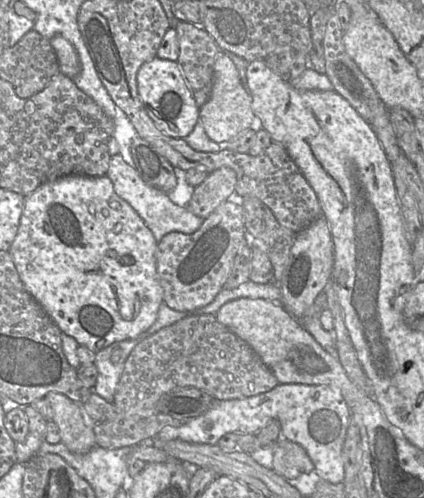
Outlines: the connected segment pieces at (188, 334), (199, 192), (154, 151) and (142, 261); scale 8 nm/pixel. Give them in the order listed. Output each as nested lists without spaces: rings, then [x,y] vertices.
[[[202,314],[196,316],[185,317],[170,326],[164,327],[157,331],[156,333],[150,335],[143,341],[141,341],[129,354],[122,375],[120,377],[119,383],[116,388],[116,392],[113,399],[113,405],[118,408],[125,415],[131,417],[149,418],[159,413],[158,403],[162,395],[175,389],[180,388],[198,388],[210,394],[215,400],[233,400],[248,398],[256,396],[261,393],[268,392],[272,390],[275,386],[279,384],[277,378],[273,372],[266,366],[262,361],[260,356],[253,350],[253,348],[246,343],[243,339],[238,337],[234,332],[228,329],[226,326],[221,324],[217,318],[216,314]]]
[[[218,168],[210,172],[201,184],[194,187],[186,207],[204,219],[235,193],[236,182],[236,172],[232,168]]]
[[[137,135],[132,140],[130,152],[133,167],[147,185],[166,193],[176,186],[174,166],[152,143]]]
[[[71,174],[48,181],[25,196],[18,232],[9,252],[24,287],[62,333],[96,353],[115,342],[138,337],[155,322],[163,302],[156,248],[151,230],[115,193],[106,174]]]

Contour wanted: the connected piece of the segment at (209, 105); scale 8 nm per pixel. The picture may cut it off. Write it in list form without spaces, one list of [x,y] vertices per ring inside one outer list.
[[[219,49],[213,67],[213,83],[208,100],[199,107],[199,120],[207,136],[214,142],[230,141],[245,130],[252,128],[255,132],[262,128],[252,109],[252,97],[245,90],[235,64]]]

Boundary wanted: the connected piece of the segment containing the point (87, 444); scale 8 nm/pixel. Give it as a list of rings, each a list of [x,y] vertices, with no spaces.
[[[56,392],[48,393],[43,399],[45,399],[52,408],[53,422],[59,427],[61,442],[64,443],[71,452],[85,454],[96,447],[93,422],[83,407],[83,403],[76,403],[64,394]]]

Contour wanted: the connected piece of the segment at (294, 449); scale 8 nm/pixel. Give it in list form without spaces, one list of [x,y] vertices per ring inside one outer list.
[[[279,438],[273,444],[273,452],[272,470],[287,480],[314,471],[306,450],[296,442]]]

